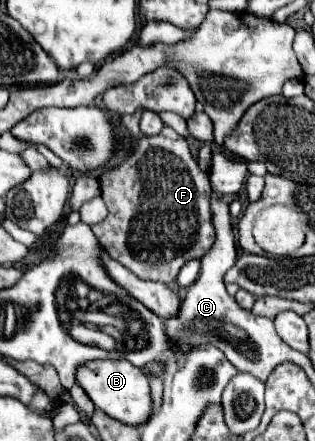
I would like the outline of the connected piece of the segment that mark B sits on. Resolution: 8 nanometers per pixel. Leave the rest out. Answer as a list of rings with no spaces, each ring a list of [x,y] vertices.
[[[103,359],[103,361],[87,361],[75,373],[77,383],[89,395],[97,409],[105,411],[109,417],[127,423],[127,425],[141,425],[151,415],[151,395],[149,395],[149,379],[143,371],[131,365],[125,359]]]

